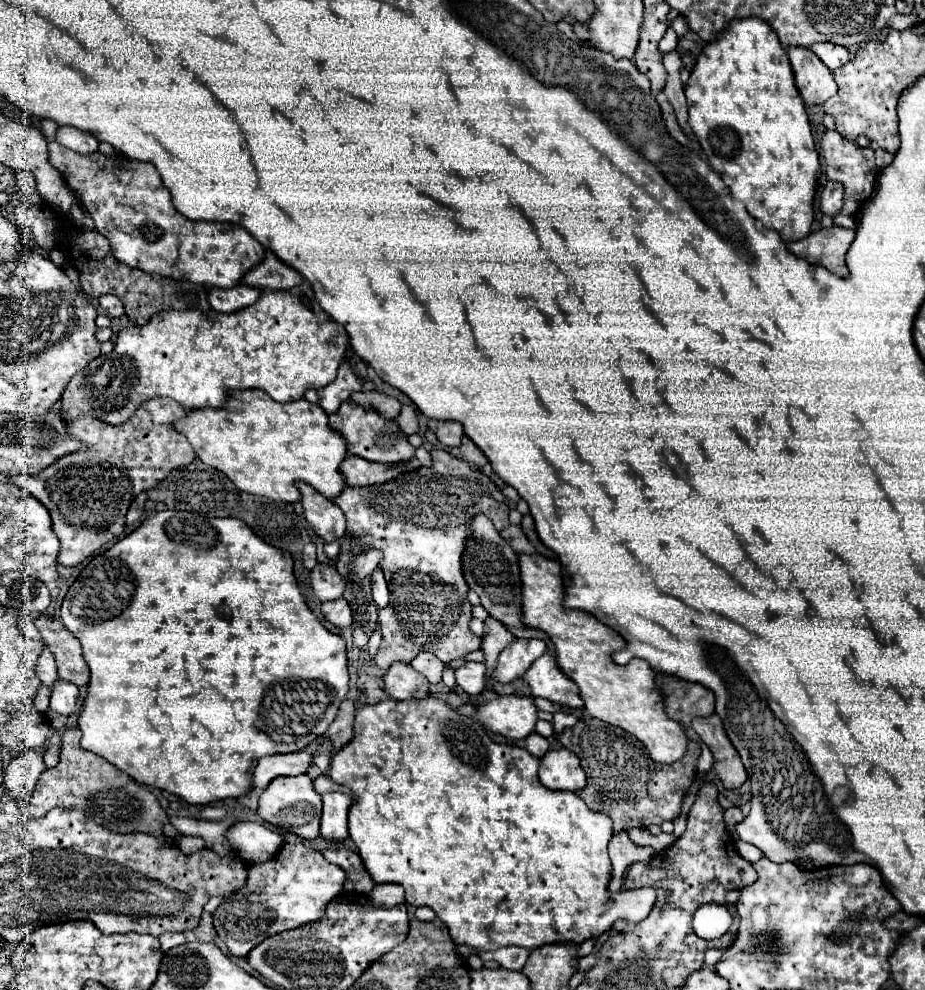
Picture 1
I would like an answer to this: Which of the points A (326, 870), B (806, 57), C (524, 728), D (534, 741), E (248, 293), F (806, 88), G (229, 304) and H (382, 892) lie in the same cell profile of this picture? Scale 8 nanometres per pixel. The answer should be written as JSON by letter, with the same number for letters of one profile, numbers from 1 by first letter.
{"A":1,"B":2,"C":3,"D":4,"E":5,"F":2,"G":5,"H":6}

